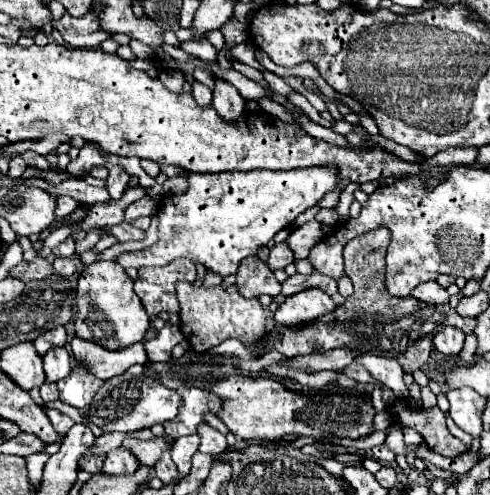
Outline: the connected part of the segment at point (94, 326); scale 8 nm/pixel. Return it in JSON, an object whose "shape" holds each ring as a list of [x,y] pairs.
{"shape":[[[94,262],[84,268],[76,290],[74,328],[76,336],[106,350],[122,350],[144,340],[144,334],[150,328],[150,316],[146,314],[140,298],[134,294],[132,280],[118,264]]]}

